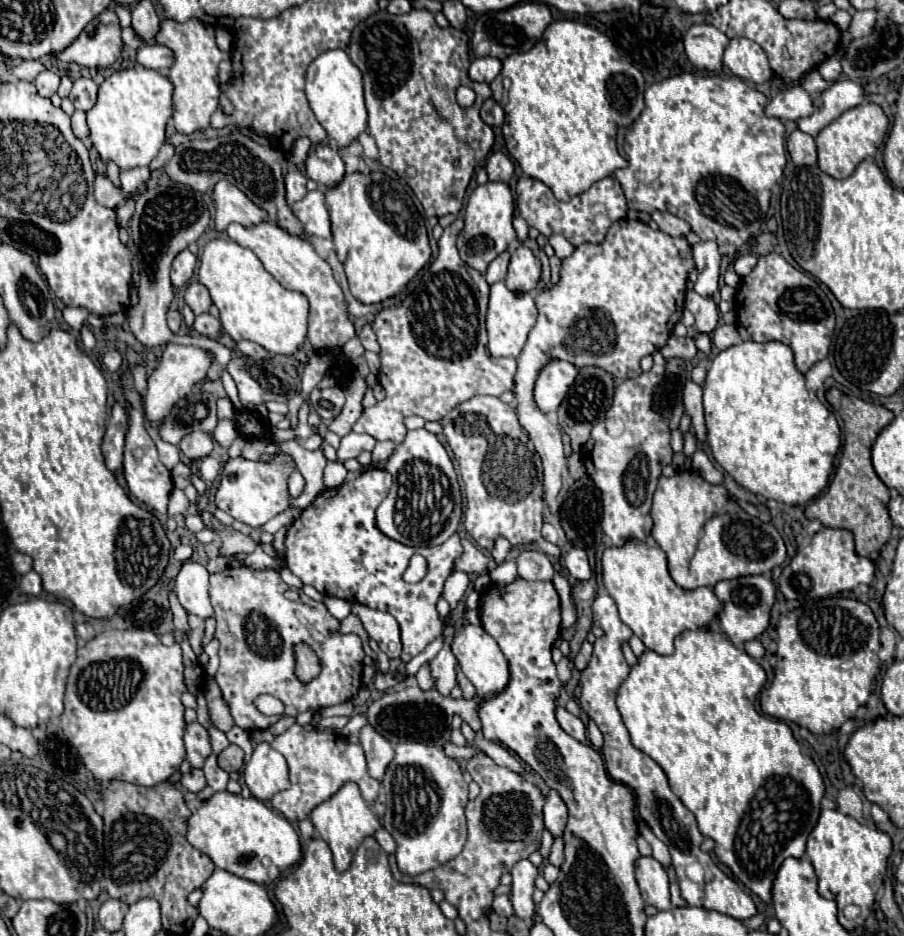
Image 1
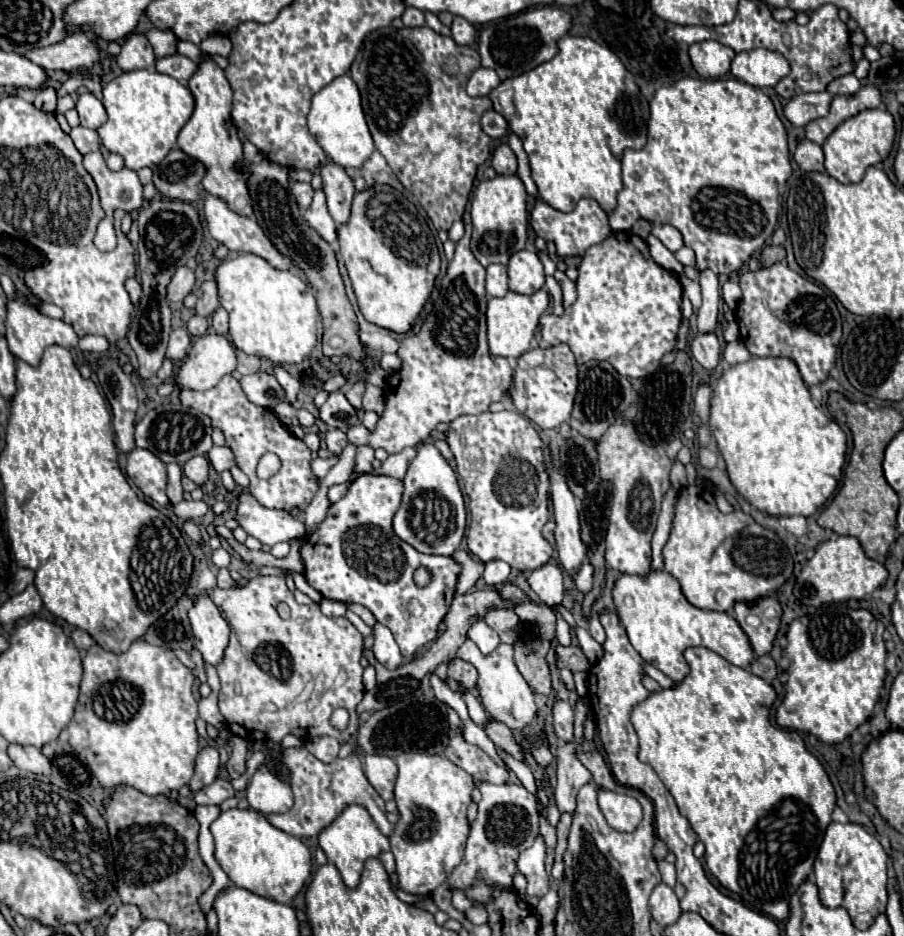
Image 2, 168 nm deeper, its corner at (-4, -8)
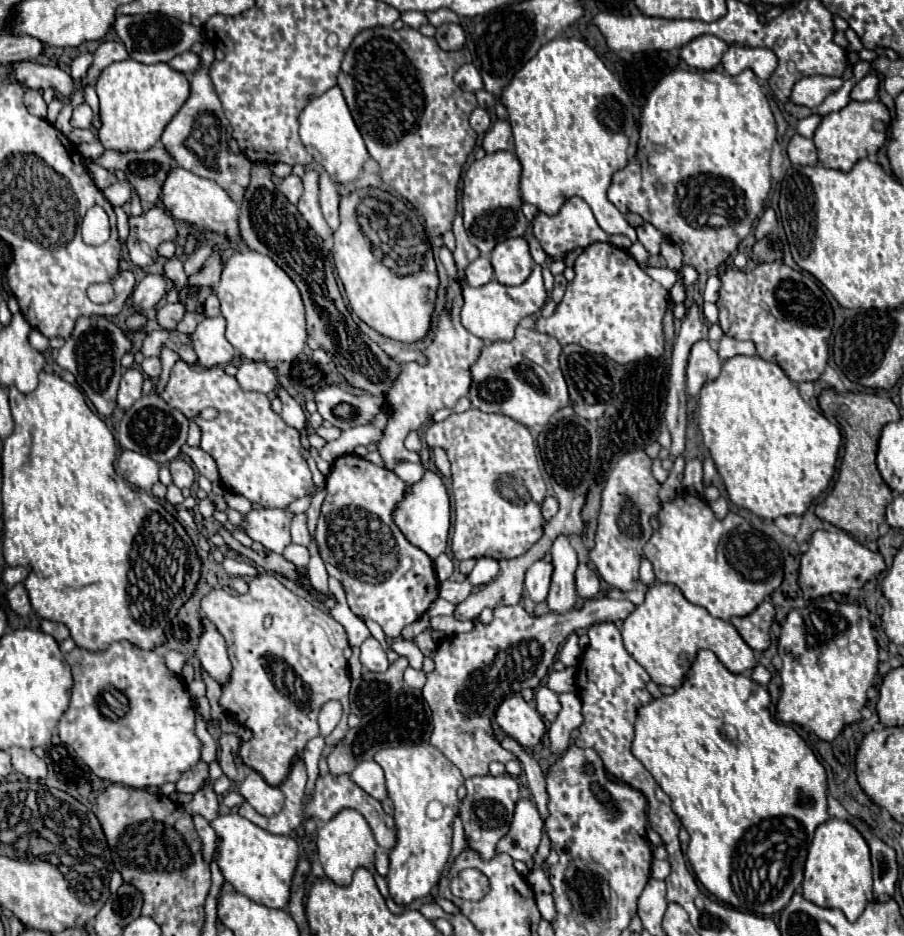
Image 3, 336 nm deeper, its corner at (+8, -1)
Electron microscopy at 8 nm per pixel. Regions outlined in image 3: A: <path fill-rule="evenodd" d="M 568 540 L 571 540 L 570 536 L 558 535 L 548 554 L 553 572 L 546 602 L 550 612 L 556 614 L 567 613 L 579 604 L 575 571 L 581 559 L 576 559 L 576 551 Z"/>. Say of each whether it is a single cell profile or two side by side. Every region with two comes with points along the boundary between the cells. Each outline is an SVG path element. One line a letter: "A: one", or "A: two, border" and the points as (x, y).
A: one

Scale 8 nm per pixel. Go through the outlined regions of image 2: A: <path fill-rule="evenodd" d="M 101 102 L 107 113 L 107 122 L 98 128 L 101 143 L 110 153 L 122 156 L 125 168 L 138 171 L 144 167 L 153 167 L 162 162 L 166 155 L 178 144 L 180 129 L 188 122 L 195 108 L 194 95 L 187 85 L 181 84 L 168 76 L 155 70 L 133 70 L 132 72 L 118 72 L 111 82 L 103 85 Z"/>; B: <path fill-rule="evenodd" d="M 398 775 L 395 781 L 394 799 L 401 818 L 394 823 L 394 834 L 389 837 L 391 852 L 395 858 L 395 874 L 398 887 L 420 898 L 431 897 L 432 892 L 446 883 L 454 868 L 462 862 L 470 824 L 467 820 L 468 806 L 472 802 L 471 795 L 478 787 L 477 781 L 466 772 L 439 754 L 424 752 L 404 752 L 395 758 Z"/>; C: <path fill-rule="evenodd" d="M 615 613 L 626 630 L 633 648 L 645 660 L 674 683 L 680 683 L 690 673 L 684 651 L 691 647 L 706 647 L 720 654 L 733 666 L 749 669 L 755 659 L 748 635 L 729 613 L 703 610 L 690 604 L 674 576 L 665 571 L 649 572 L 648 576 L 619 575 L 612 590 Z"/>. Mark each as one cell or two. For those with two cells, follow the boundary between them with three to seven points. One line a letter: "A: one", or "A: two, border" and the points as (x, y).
A: one
B: one
C: one

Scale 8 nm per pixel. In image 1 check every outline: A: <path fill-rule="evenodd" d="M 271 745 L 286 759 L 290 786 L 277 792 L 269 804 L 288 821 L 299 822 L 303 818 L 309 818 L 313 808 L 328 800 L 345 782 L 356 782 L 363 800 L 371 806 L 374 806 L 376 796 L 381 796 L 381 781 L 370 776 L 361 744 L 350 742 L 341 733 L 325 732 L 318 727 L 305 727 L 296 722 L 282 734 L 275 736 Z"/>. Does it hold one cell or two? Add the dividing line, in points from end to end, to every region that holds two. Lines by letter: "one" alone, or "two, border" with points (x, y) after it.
A: one

